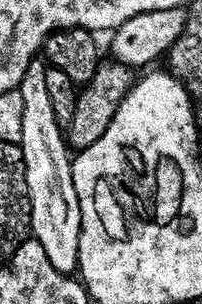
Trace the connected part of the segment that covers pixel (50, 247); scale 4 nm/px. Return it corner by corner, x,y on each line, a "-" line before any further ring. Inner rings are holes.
36,60
25,68
25,76
19,81
21,100
25,105
21,108
21,140
19,147
25,160
25,184
29,192
29,208
31,209
30,237
36,238
45,248
45,256
56,264
63,262
78,263
79,260
79,233
81,232
81,204
77,200
77,188
73,188
73,172
71,164
73,161
72,151
69,149
65,137
64,127
53,116
53,107
49,101
49,88
45,81
45,72
48,63
43,60

